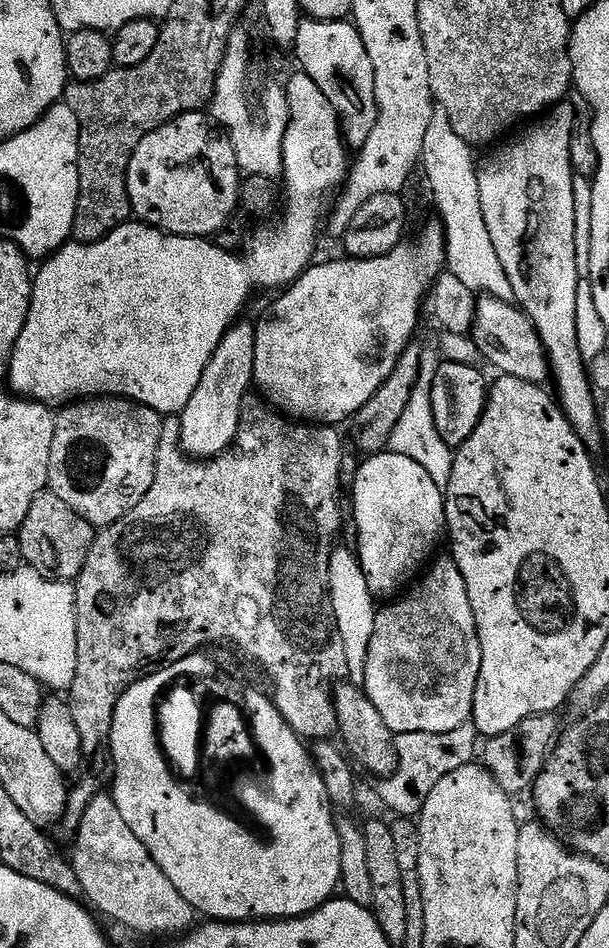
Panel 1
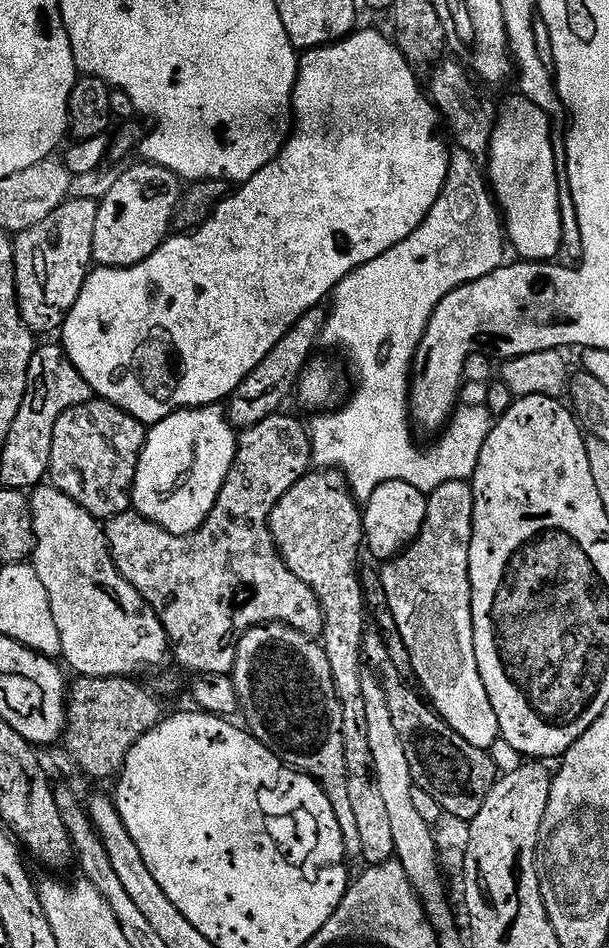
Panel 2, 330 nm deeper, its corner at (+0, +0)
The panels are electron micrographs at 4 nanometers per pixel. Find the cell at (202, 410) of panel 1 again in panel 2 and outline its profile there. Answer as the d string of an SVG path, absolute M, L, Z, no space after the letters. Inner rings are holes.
M220 406L183 408L181 412L170 414L162 422L151 425L144 437L144 449L132 483L131 507L175 536L197 532L216 505L218 494L230 474L236 457L237 439L237 429L228 421L227 411Z

